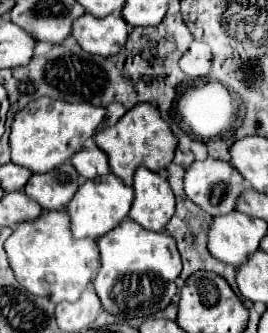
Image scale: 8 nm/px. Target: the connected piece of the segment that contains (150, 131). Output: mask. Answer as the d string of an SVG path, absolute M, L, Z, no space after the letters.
M139 102L137 106L127 110L127 114L117 124L99 130L93 140L107 154L111 172L129 186L133 184L133 174L139 166L145 166L151 172L161 172L173 160L177 148L177 138L171 132L169 124L161 118L159 108L149 102Z

